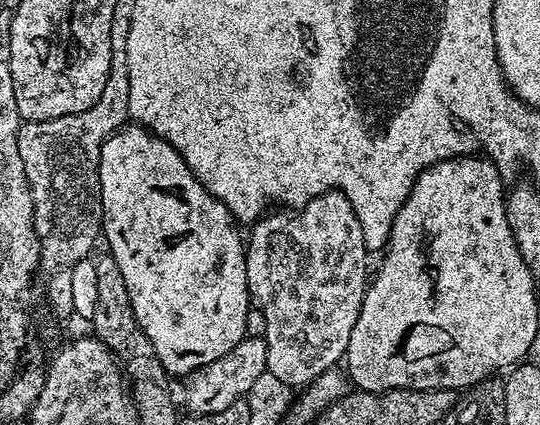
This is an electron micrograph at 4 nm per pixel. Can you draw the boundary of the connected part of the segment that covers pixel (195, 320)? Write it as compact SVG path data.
M135 123L117 129L115 133L110 135L110 139L106 139L106 143L102 143L100 198L102 199L102 215L104 216L102 237L105 242L108 240L107 252L114 259L114 263L118 263L118 271L122 271L122 279L126 282L126 291L130 291L130 307L134 307L134 319L138 319L138 323L142 327L142 331L146 331L150 343L154 343L155 360L160 361L161 367L166 372L180 377L183 373L192 375L197 371L203 371L210 363L225 357L239 341L244 340L246 315L250 308L250 302L248 302L250 283L246 279L246 261L244 259L246 241L242 233L240 237L241 226L233 219L231 211L221 201L214 199L214 195L210 195L210 191L206 191L206 187L202 187L202 183L198 183L198 179L190 171L190 167L186 167L186 159L182 159L182 155L178 155L178 151L174 147L170 147L168 141L164 141L155 133L145 129L144 126Z

